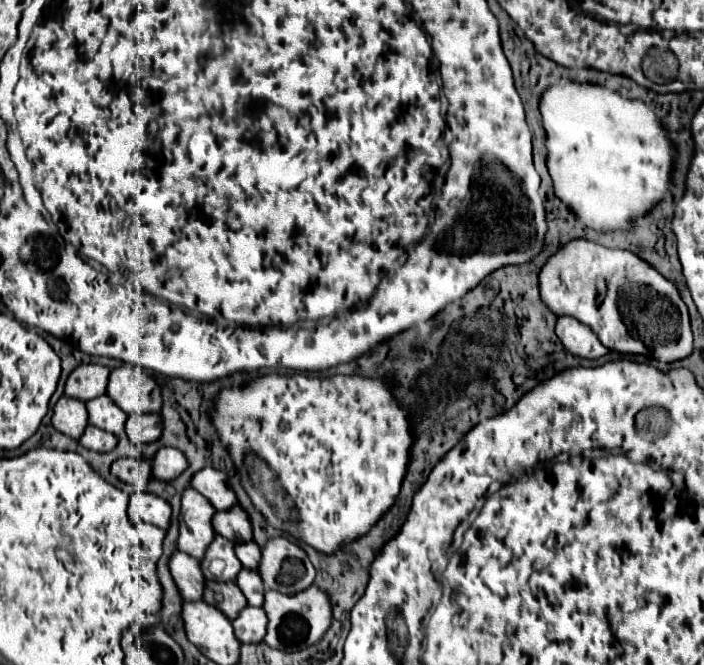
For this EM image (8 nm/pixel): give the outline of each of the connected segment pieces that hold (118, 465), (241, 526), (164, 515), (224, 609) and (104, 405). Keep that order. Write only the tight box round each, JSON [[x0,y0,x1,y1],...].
[[111,459,151,485],[213,505,253,543],[129,493,171,531],[203,581,245,619],[85,395,127,437]]

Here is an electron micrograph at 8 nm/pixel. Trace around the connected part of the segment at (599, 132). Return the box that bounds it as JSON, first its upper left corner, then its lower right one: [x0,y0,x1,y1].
[539,81,673,231]

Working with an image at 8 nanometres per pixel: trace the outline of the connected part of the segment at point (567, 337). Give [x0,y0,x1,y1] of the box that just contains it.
[557,317,609,359]

